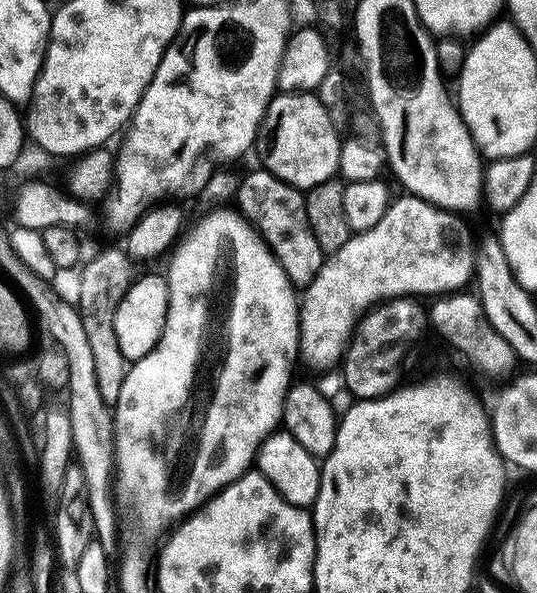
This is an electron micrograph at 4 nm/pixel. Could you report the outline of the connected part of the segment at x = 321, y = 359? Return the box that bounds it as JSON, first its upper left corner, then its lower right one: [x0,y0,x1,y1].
[299,195,475,369]

